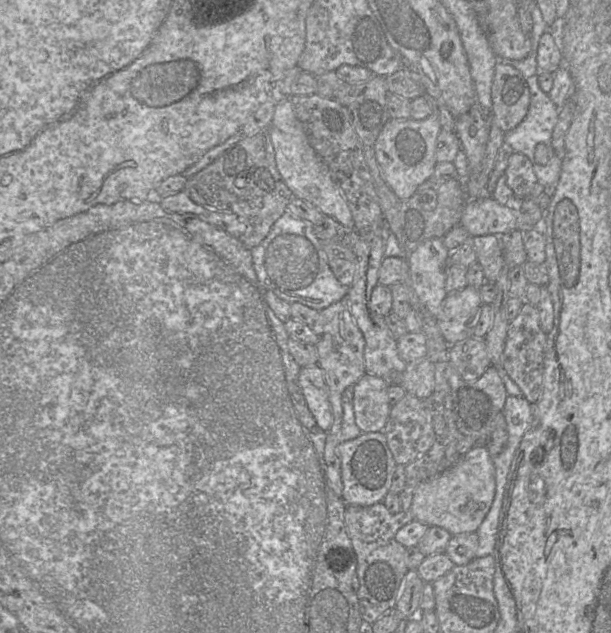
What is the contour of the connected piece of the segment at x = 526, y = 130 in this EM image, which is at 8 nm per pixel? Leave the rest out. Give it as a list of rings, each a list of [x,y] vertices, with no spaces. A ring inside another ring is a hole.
[[[536,75],[527,78],[526,82],[531,94],[527,115],[514,129],[505,132],[504,143],[509,146],[513,153],[524,154],[531,161],[533,161],[533,163],[535,163],[537,146],[539,144],[550,146],[551,144],[555,155],[561,160],[562,163],[562,157],[565,151],[564,136],[574,115],[574,103],[573,101],[568,101],[564,104],[563,108],[552,104],[548,94],[539,88]],[[555,126],[556,130],[554,136],[552,137]]]

